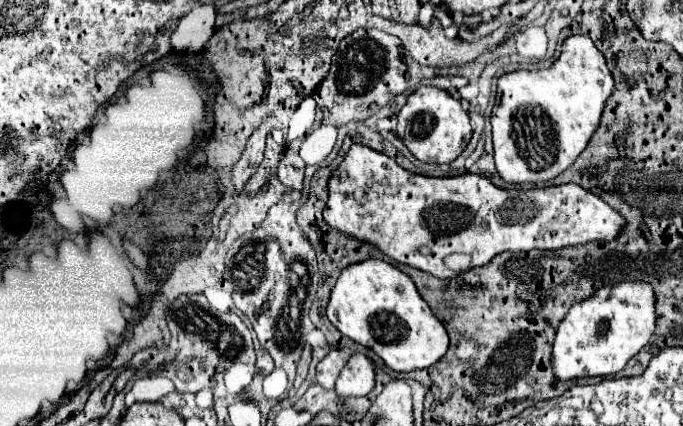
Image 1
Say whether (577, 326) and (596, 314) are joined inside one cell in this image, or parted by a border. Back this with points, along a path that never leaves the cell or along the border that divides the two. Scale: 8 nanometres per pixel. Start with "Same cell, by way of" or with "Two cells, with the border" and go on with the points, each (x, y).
Same cell, by way of (586, 317)

